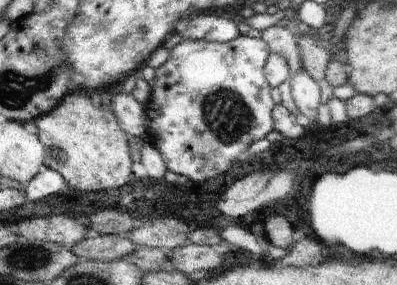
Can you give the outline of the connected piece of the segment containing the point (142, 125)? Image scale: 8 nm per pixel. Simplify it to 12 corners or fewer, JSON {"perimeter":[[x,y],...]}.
{"perimeter":[[132,93],[112,97],[121,129],[147,140],[146,105]]}

